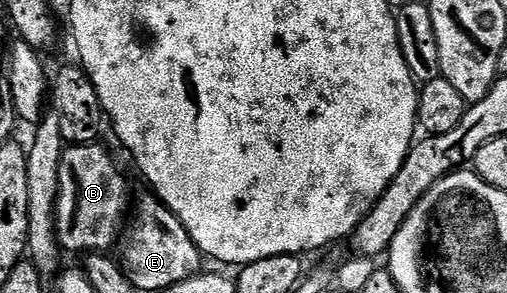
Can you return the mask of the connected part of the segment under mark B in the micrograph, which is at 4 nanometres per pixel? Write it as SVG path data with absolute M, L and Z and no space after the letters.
M102 144L67 145L63 149L60 160L60 192L56 208L58 245L63 251L109 251L109 246L119 241L124 219L131 206L130 186L126 183L117 160L102 147Z

